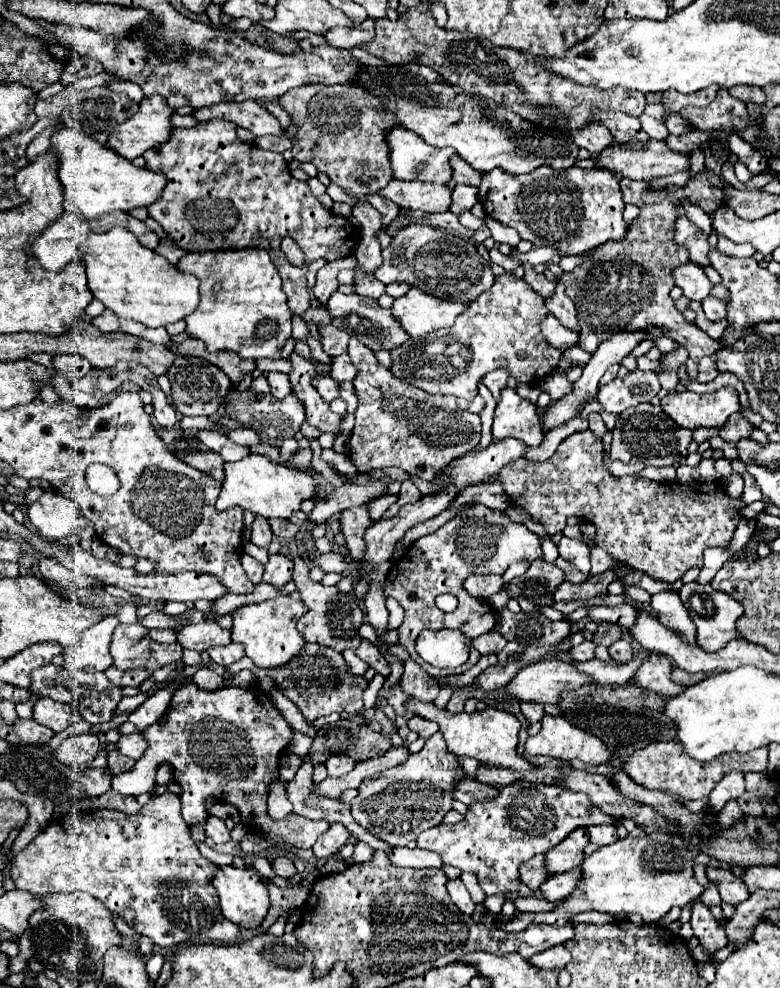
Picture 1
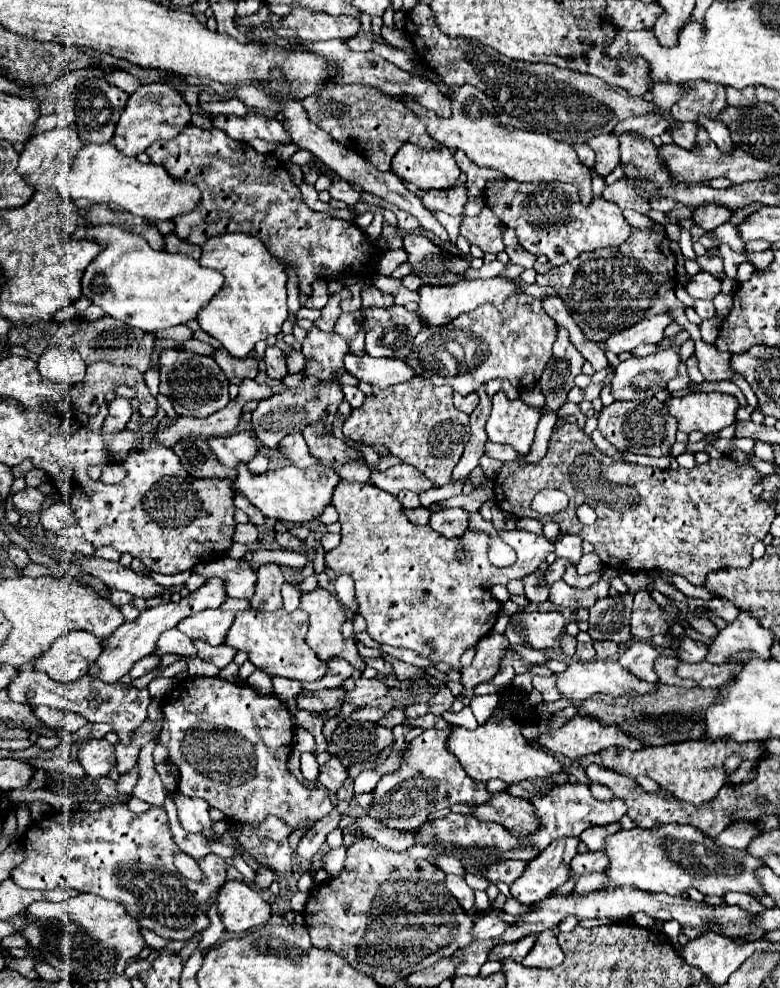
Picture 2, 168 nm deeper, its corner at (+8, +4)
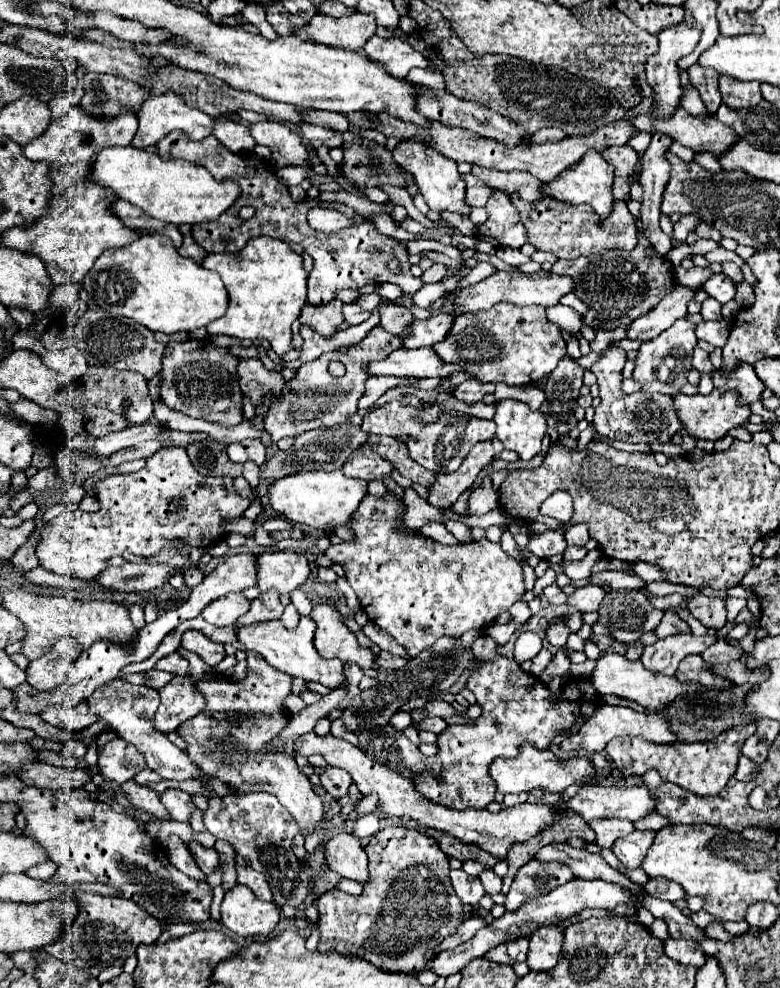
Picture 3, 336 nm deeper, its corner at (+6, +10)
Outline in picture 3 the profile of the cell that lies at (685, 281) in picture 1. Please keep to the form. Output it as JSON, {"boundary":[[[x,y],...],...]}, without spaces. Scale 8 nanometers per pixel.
{"boundary":[[[714,274],[710,280],[704,282],[702,290],[704,290],[708,296],[716,298],[720,304],[724,304],[724,302],[730,302],[730,300],[734,298],[736,284],[734,284],[726,274]]]}

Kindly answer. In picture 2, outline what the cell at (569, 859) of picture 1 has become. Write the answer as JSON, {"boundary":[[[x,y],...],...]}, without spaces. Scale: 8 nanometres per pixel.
{"boundary":[[[578,838],[554,840],[526,866],[524,874],[510,886],[510,894],[520,904],[534,904],[560,888],[568,880],[568,864],[576,856],[578,842]]]}

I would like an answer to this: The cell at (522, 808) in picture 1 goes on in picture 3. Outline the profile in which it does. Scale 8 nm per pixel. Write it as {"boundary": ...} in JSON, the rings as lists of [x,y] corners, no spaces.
{"boundary":[[[586,784],[564,806],[580,814],[586,822],[594,818],[626,818],[634,822],[654,810],[654,800],[644,786],[606,788]]]}

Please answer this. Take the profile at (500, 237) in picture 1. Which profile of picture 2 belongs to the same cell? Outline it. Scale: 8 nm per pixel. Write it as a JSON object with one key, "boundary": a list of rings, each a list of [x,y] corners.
{"boundary":[[[506,248],[506,252],[508,252],[508,256],[510,256],[510,260],[514,262],[514,264],[518,264],[518,266],[522,266],[522,268],[532,268],[534,266],[534,262],[537,260],[537,256],[534,254],[530,254],[530,252],[526,252],[524,248]]]}

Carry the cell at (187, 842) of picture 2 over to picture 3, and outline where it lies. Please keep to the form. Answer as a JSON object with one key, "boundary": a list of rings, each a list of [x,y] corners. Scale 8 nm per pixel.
{"boundary":[[[196,840],[188,842],[188,848],[190,848],[196,864],[200,866],[200,870],[202,870],[204,874],[210,874],[210,872],[220,864],[220,854],[216,852],[216,848],[206,848],[206,846],[202,846],[202,844],[196,842]]]}

